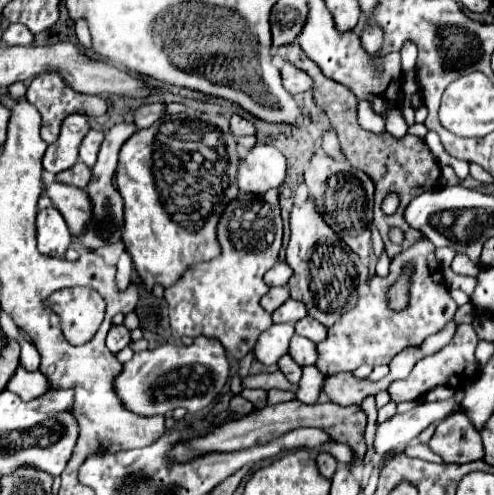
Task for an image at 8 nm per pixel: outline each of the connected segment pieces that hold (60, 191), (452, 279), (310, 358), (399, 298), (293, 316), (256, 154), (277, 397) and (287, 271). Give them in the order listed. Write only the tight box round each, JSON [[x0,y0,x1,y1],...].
[[45,181,93,235],[445,269,477,295],[289,335,317,365],[389,277,407,309],[273,299,307,323],[237,145,287,195],[269,389,295,405],[265,263,293,287]]

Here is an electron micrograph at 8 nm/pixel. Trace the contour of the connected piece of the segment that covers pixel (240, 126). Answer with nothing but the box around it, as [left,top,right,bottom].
[231,115,255,135]

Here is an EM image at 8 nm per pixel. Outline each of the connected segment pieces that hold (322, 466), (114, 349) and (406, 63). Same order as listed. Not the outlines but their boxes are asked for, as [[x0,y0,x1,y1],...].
[[317,451,337,477],[107,325,131,353],[401,43,417,73]]

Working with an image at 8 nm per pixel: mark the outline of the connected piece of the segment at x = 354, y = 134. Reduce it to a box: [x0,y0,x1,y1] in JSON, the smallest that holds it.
[313,73,441,259]

